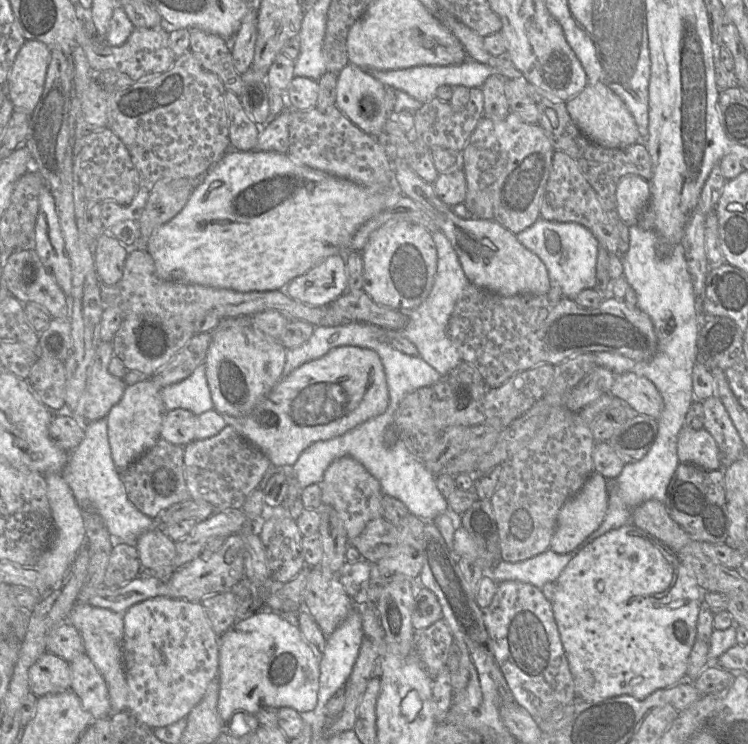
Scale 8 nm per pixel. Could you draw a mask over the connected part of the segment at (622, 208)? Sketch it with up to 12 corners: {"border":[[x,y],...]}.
{"border":[[622,177],[616,188],[619,218],[636,225],[650,202],[650,183]]}

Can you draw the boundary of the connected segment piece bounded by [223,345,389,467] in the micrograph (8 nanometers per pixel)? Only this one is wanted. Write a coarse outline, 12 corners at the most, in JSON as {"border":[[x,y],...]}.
{"border":[[371,349],[304,363],[223,415],[273,465],[389,405]]}

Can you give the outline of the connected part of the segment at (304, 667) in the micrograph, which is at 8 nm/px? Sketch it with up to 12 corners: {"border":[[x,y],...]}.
{"border":[[255,612],[218,636],[225,724],[311,712],[320,665],[298,612]]}

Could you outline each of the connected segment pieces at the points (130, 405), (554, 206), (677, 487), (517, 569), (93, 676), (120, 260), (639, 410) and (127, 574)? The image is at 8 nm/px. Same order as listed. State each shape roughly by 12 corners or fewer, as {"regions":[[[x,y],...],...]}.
{"regions":[[[152,378],[128,385],[106,415],[119,474],[160,438]],[[554,151],[540,217],[586,227],[609,254],[619,230],[576,162]],[[680,462],[666,507],[694,540],[725,543],[724,470]],[[583,548],[546,551],[520,562],[498,561],[497,582],[520,581],[541,589],[556,582]],[[86,653],[71,689],[94,720],[112,713],[106,682]],[[103,231],[94,245],[99,280],[118,283],[127,247]],[[635,373],[615,375],[610,394],[658,419],[664,401]],[[115,542],[103,585],[123,586],[143,570],[136,546]]]}

